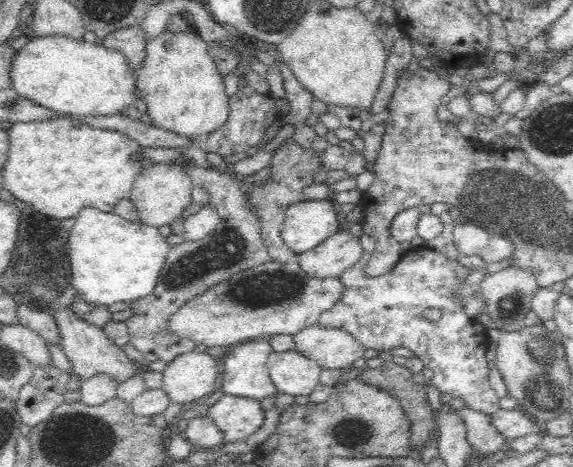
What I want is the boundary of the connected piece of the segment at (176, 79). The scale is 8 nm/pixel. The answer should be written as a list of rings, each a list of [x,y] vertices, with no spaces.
[[[164,31],[158,37],[146,38],[146,59],[138,69],[136,81],[137,92],[147,105],[147,113],[152,125],[188,137],[195,144],[216,131],[227,119],[229,114],[229,97],[225,93],[223,76],[218,73],[214,59],[210,56],[209,45],[197,31],[172,33]]]

